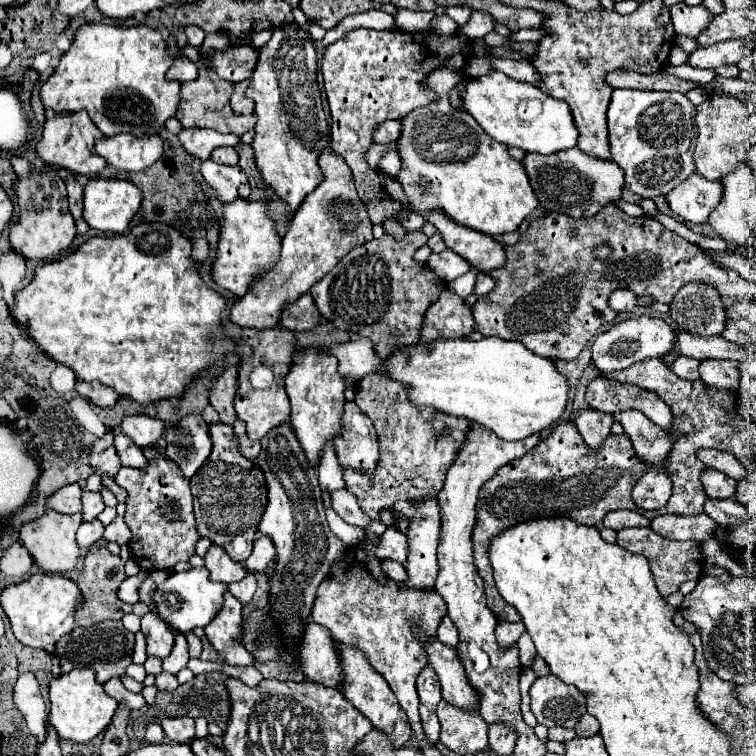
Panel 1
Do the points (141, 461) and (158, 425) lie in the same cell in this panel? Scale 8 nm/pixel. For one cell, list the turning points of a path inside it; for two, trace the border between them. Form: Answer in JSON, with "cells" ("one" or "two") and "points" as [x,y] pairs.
{"cells":"two","points":[[119,431],[121,433],[124,433],[130,440],[133,440],[133,443],[136,444],[138,448],[141,448],[144,451]]}

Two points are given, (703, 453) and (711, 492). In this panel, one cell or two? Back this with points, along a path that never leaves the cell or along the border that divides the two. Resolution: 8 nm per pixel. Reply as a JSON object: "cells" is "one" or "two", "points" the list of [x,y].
{"cells":"two","points":[[705,467],[715,468],[716,470],[719,470],[720,472],[723,472],[724,474],[731,476],[732,478],[734,478],[734,480],[737,481]]}

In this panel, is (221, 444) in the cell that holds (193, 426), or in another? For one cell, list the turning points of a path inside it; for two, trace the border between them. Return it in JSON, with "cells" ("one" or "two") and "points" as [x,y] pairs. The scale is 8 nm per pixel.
{"cells":"two","points":[[190,481],[210,455],[212,441],[209,435],[209,424]]}

